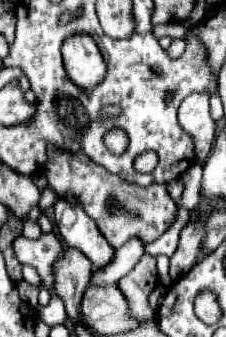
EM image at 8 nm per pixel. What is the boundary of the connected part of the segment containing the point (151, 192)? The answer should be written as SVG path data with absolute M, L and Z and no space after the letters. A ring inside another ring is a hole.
M47 145L47 163L43 167L49 187L63 199L75 199L83 211L97 223L99 231L109 239L109 243L117 249L121 243L137 235L145 235L145 243L155 241L159 235L163 235L177 219L177 207L175 201L167 195L165 185L149 185L139 187L133 183L127 183L119 179L117 175L109 173L105 167L93 163L83 153L73 151L61 151L53 145Z

